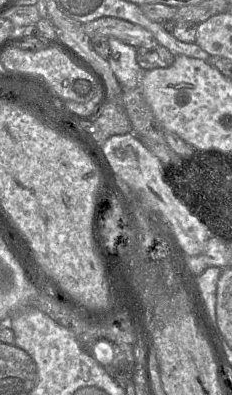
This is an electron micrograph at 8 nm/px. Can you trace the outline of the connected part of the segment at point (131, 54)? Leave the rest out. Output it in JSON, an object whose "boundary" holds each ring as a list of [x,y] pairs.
{"boundary":[[[109,37],[110,54],[108,63],[122,89],[135,89],[140,86],[142,68],[136,60],[137,48]]]}

